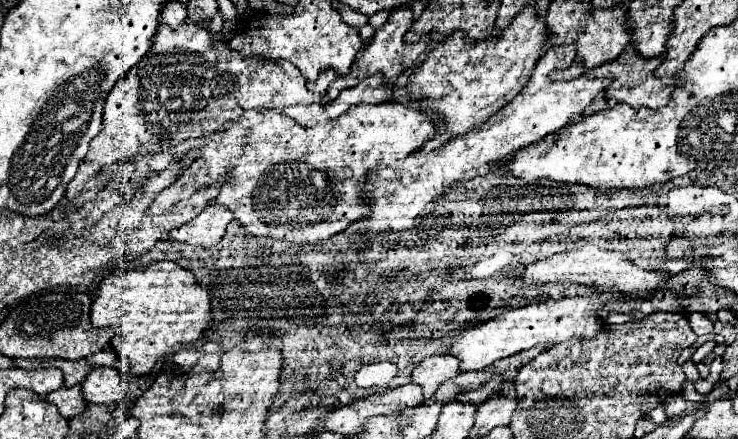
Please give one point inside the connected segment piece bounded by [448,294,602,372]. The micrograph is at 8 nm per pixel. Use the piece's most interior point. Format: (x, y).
(553, 321)

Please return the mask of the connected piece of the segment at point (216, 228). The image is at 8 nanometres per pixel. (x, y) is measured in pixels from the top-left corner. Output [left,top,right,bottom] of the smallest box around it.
[170,204,234,248]

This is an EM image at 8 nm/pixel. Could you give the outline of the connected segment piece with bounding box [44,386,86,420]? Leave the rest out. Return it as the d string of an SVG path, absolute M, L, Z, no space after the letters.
M62 386L62 388L54 390L54 392L48 392L44 398L46 398L48 402L56 404L58 410L60 410L60 414L62 414L64 418L68 418L68 420L70 420L72 416L76 416L76 414L80 414L80 412L86 410L86 400L80 396L80 392L76 392L76 386L74 386L74 388Z

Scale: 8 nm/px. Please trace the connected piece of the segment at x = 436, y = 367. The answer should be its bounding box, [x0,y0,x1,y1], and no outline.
[412,356,460,400]

